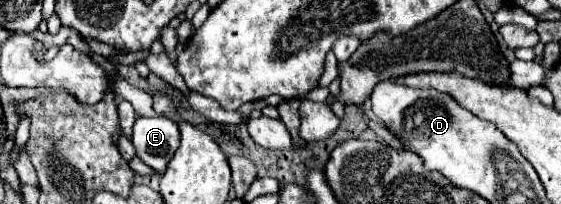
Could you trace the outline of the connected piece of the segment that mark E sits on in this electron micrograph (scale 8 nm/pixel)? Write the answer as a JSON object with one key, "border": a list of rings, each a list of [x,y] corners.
{"border":[[[139,117],[133,125],[133,145],[145,165],[163,173],[179,147],[179,125],[167,117]]]}

